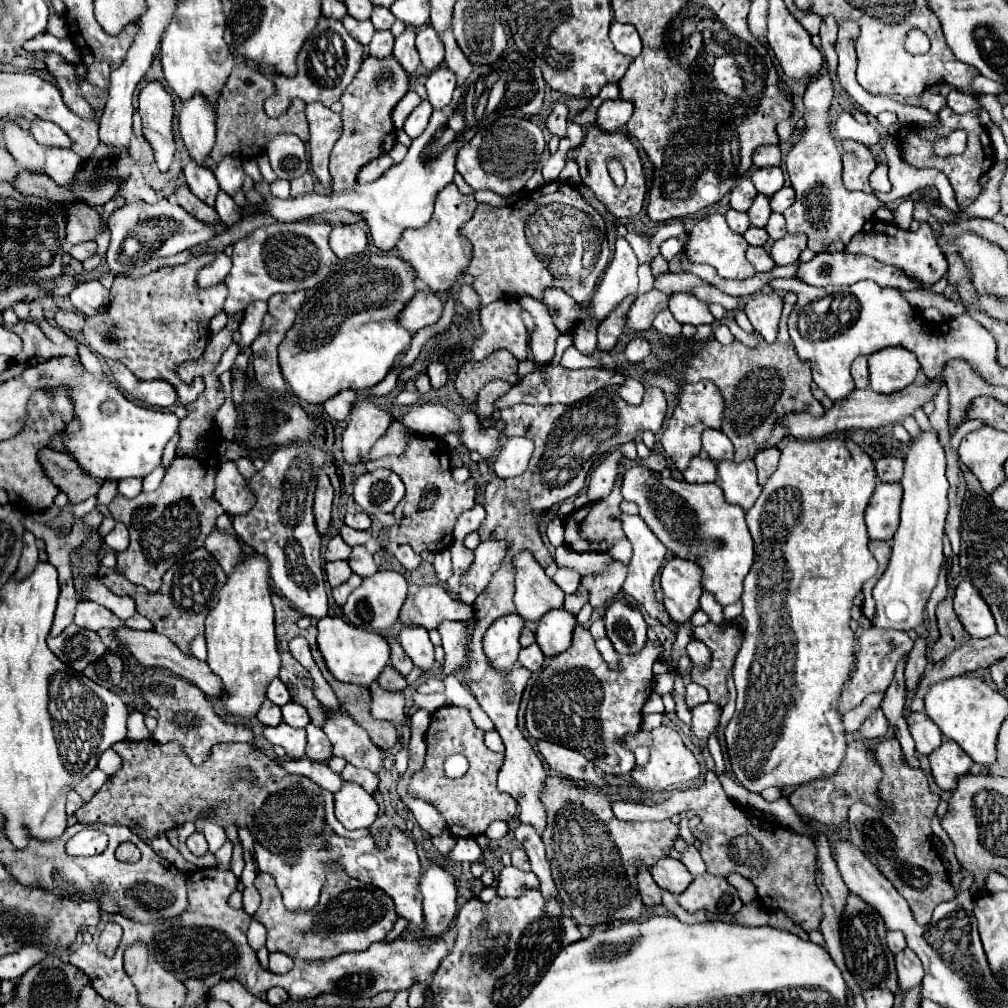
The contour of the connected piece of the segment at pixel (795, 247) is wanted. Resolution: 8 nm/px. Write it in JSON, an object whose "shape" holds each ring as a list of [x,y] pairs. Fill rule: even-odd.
{"shape":[[[785,235],[771,247],[771,257],[777,265],[791,265],[799,259],[799,253],[807,247],[805,235]]]}

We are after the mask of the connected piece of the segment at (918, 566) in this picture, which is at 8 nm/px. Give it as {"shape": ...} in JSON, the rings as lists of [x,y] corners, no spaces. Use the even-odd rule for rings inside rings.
{"shape":[[[921,433],[905,459],[905,475],[901,479],[903,505],[901,505],[901,525],[895,531],[891,543],[891,559],[887,571],[881,575],[873,587],[875,615],[871,625],[879,629],[899,629],[911,631],[925,621],[925,605],[931,591],[937,585],[937,577],[943,565],[943,525],[947,515],[947,491],[949,481],[945,477],[945,451],[937,439],[937,433]]]}

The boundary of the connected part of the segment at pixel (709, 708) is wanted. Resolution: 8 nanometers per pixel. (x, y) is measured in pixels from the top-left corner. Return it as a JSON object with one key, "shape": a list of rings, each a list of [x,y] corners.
{"shape":[[[703,703],[695,709],[691,709],[691,733],[693,737],[701,739],[701,741],[707,741],[709,735],[717,729],[717,723],[719,723],[719,717],[721,717],[721,707],[719,705],[713,705],[713,703]]]}

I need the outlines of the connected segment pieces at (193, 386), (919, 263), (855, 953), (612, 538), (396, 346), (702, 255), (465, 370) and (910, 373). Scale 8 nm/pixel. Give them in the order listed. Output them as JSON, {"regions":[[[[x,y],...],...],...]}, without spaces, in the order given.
{"regions":[[[[215,253],[195,257],[189,263],[177,267],[159,267],[157,271],[151,271],[143,277],[117,275],[111,287],[111,305],[103,313],[97,313],[97,317],[85,319],[83,335],[87,345],[103,359],[121,361],[139,379],[169,381],[177,389],[179,403],[187,405],[195,401],[205,387],[203,379],[183,383],[177,377],[175,367],[195,361],[203,355],[211,339],[209,321],[219,311],[223,311],[227,297],[225,283],[219,283],[213,289],[199,289],[195,283],[197,271],[213,259]]],[[[875,217],[869,219],[863,229],[849,241],[849,245],[845,247],[847,253],[855,253],[855,255],[869,255],[881,263],[893,265],[897,269],[901,269],[909,279],[919,281],[925,289],[931,287],[933,283],[937,283],[945,273],[947,273],[947,261],[945,255],[941,253],[939,245],[937,245],[937,237],[933,233],[933,229],[925,223],[921,223],[919,231],[905,231],[899,229],[893,223],[885,223],[885,221],[877,221]]],[[[849,895],[847,899],[847,909],[845,917],[841,921],[841,939],[843,939],[843,953],[845,953],[845,963],[851,975],[855,977],[857,985],[865,989],[881,987],[881,989],[891,989],[897,993],[897,971],[895,971],[895,959],[893,953],[887,949],[885,941],[885,923],[881,917],[877,917],[875,909],[871,905],[865,905],[857,895]]],[[[625,459],[619,465],[619,476],[615,489],[607,499],[601,499],[597,503],[589,503],[587,507],[581,507],[579,511],[571,513],[565,519],[565,545],[575,545],[575,539],[583,539],[589,543],[597,543],[599,551],[609,549],[613,543],[623,539],[621,523],[617,523],[617,513],[621,513],[621,484],[627,467],[633,463]]],[[[389,253],[361,255],[359,261],[351,265],[355,265],[353,271],[347,271],[347,267],[339,267],[323,285],[309,293],[305,305],[297,313],[293,327],[279,345],[279,367],[283,379],[289,383],[291,391],[307,403],[325,403],[343,389],[367,391],[389,373],[395,357],[411,345],[411,335],[397,325],[397,313],[401,313],[405,301],[409,301],[409,297],[413,297],[415,293],[413,269],[409,269],[405,261]]],[[[713,213],[705,219],[701,219],[693,231],[689,233],[689,239],[685,243],[685,257],[691,263],[707,263],[711,267],[717,269],[717,275],[723,279],[749,279],[753,277],[757,271],[753,269],[753,265],[747,261],[745,251],[747,251],[749,243],[743,239],[743,235],[733,233],[727,225],[725,225],[725,217],[719,213]]],[[[499,349],[485,357],[483,361],[467,361],[461,365],[457,377],[455,377],[455,389],[457,393],[469,401],[471,405],[477,401],[479,389],[493,381],[493,379],[503,379],[509,381],[509,377],[517,373],[517,359],[505,351]]],[[[889,347],[869,357],[871,389],[883,395],[901,391],[915,381],[919,373],[917,357],[901,347]]]]}

